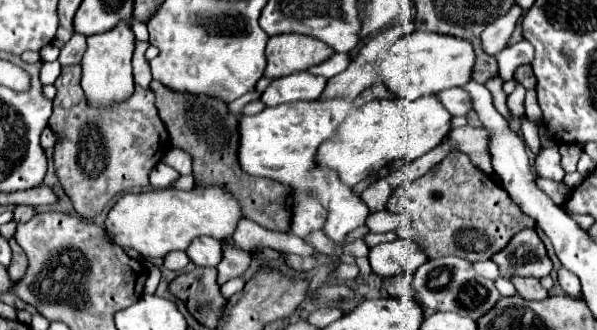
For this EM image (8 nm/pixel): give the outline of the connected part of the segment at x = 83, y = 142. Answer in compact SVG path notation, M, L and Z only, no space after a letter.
M80 66L62 68L54 86L58 94L54 98L54 112L48 120L48 126L58 134L54 166L76 212L84 218L94 218L112 196L130 188L148 188L148 174L170 150L170 138L154 106L154 92L136 86L132 98L120 106L112 110L94 110L86 104L80 86Z

